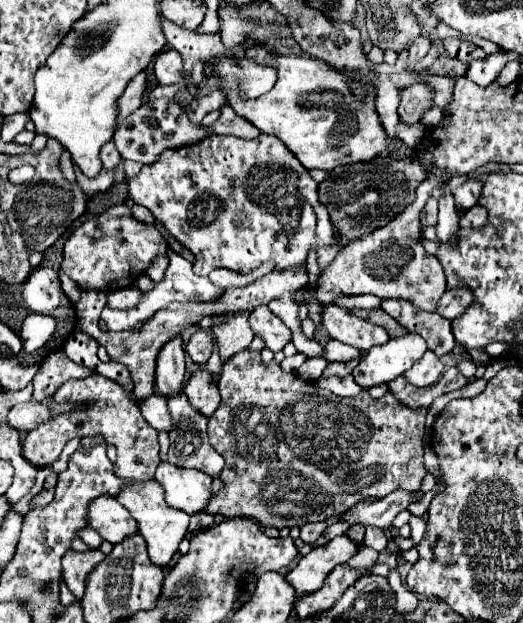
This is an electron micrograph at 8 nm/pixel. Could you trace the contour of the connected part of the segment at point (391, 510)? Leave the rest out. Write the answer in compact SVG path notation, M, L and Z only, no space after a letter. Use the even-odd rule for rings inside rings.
M394 490L392 494L384 496L376 502L358 502L354 508L350 508L346 514L342 514L340 522L348 522L350 526L362 524L362 526L378 526L382 530L388 530L392 520L398 512L406 509L410 504L410 496L406 502L406 491Z

